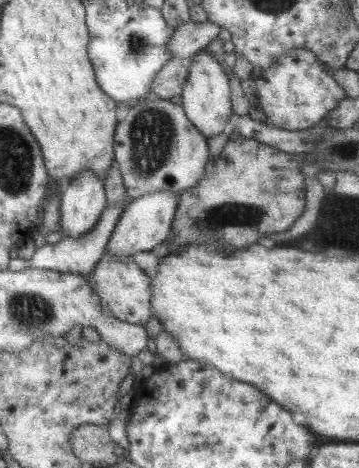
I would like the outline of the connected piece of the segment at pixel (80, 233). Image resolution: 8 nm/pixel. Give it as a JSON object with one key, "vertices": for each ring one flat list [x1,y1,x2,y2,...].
{"vertices":[[91,169,70,181,62,192,60,224,64,237,84,237,109,208,107,182]]}

